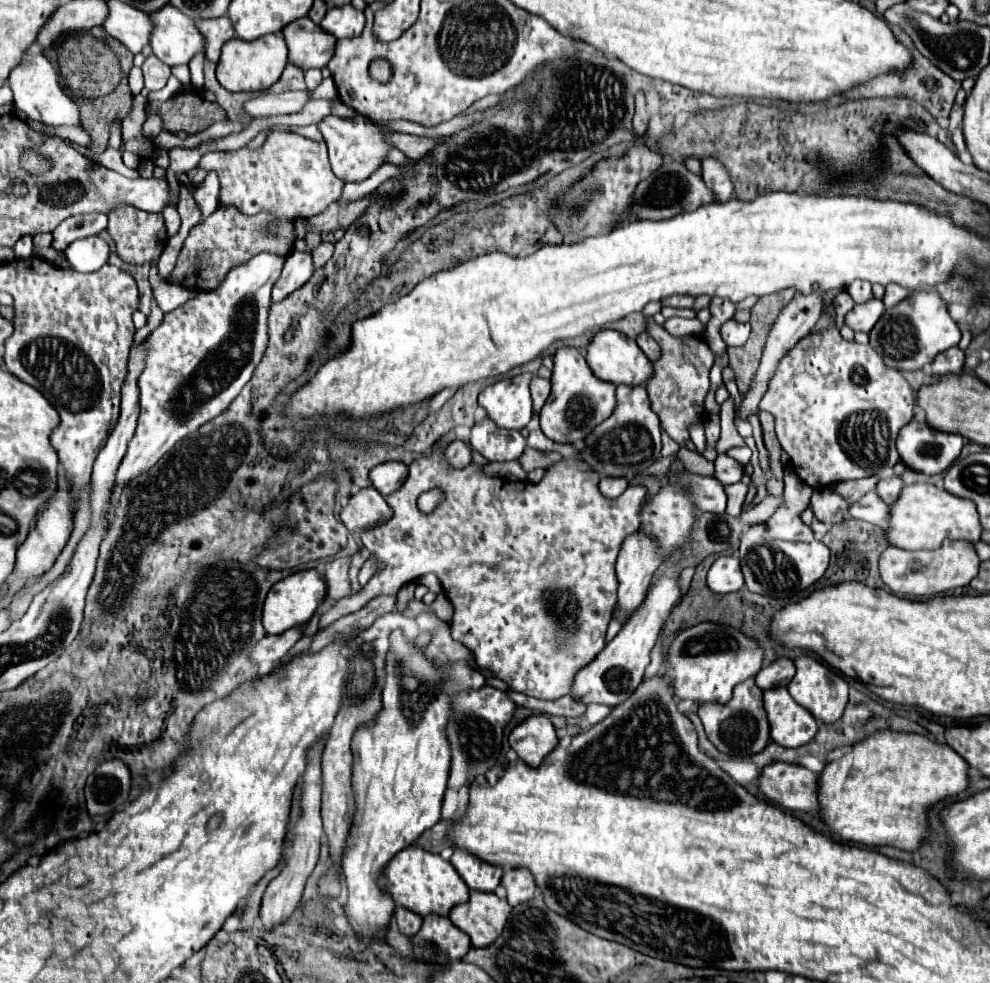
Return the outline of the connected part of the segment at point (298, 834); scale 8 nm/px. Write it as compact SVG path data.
M316 744L308 750L308 766L306 772L302 776L302 796L300 796L300 818L294 826L294 834L292 834L292 844L290 844L290 856L286 858L286 864L282 868L282 872L268 884L264 898L262 898L262 908L260 908L260 922L264 928L272 928L280 922L284 922L294 908L298 906L300 898L302 898L302 890L304 884L308 880L308 876L312 874L316 862L318 862L318 854L320 854L320 842L322 842L322 818L320 818L320 802L322 802L322 766L320 766L320 758L322 758L322 746Z

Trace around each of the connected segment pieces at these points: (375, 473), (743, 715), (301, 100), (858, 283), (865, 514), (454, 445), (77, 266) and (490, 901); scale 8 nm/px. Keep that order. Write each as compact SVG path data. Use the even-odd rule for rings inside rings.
M384 462L372 468L370 472L370 480L382 496L396 492L406 482L406 478L408 478L408 466L402 462Z
M754 678L736 686L736 694L732 702L726 702L724 706L716 706L716 702L712 704L708 702L708 706L700 706L698 716L704 724L708 740L728 756L746 758L746 756L758 754L764 750L764 746L770 740L770 726L762 706L762 690L754 684Z
M310 90L302 92L284 92L284 94L262 94L244 104L244 110L254 118L280 116L280 114L296 114L306 102L312 100Z
M854 280L846 290L848 290L848 294L852 296L852 300L854 300L856 304L862 304L862 302L866 302L866 300L872 298L872 288L870 288L870 284L864 282L864 280Z
M868 492L866 496L850 504L850 516L886 530L890 522L890 506L876 492Z
M454 440L454 442L450 442L448 448L446 448L446 458L452 460L452 466L464 468L466 464L472 462L472 450L470 450L470 446L468 446L466 442Z
M88 236L72 242L64 254L76 272L96 272L108 262L110 246L100 236Z
M470 892L470 900L456 904L448 918L470 936L472 946L486 948L502 934L510 910L494 892Z

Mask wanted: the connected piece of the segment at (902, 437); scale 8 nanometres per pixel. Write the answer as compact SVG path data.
M924 420L908 422L896 440L900 460L908 468L924 474L938 474L946 470L960 456L962 446L962 436L940 432Z

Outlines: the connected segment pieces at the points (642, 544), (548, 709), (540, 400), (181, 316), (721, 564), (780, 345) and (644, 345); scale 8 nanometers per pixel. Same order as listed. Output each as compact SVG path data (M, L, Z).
M636 532L624 540L616 560L618 602L612 612L620 624L624 624L636 606L644 602L644 594L652 582L656 566L660 566L660 562L656 562L656 554L652 554L652 542L648 542L648 538L640 538L640 532Z
M508 692L510 698L518 704L518 706L526 706L530 710L542 712L542 714L550 714L550 716L582 716L586 712L586 704L584 702L576 702L572 696L564 696L560 700L536 700L532 696L526 696L520 692Z
M534 378L532 380L532 386L530 386L530 392L532 392L532 400L534 400L534 412L538 414L540 408L546 404L548 396L550 396L550 380L544 380L544 378Z
M262 252L254 256L250 262L246 262L244 266L232 268L218 290L196 294L186 304L166 314L162 324L156 330L152 330L152 334L144 340L146 366L138 378L140 418L138 418L136 434L128 444L128 452L116 474L116 490L108 510L108 520L114 518L114 508L116 508L120 490L128 480L136 478L136 474L144 474L144 470L154 466L176 442L196 432L208 420L220 416L232 404L232 400L242 392L242 388L250 382L268 346L268 312L272 304L270 292L274 282L280 276L284 260L286 258Z
M720 556L708 572L708 586L718 594L740 590L744 586L740 560L736 556Z
M818 288L818 290L812 290L810 294L802 294L802 292L796 292L794 298L780 310L768 338L766 338L766 344L764 344L764 352L762 352L762 360L760 360L760 368L756 372L756 376L752 378L752 386L748 390L748 394L744 394L742 398L742 404L740 404L740 410L736 414L736 420L742 420L742 422L748 422L748 418L752 414L758 414L758 406L760 406L760 400L762 396L766 394L768 390L768 382L778 366L778 362L784 358L784 354L788 354L788 350L804 336L810 334L810 330L816 326L816 322L820 320L822 316L822 310L824 310L824 292Z
M642 332L642 334L636 338L636 342L638 342L638 346L642 348L642 352L644 352L652 362L656 362L656 360L660 358L660 346L658 346L656 340L652 340L646 332Z

